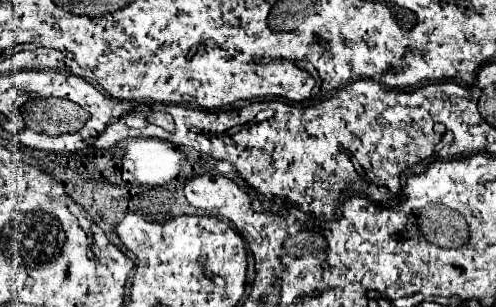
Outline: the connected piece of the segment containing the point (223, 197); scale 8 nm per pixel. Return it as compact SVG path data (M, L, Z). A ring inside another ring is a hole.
M203 174L185 185L187 201L207 215L219 215L239 229L239 217L253 217L247 189L223 175Z

